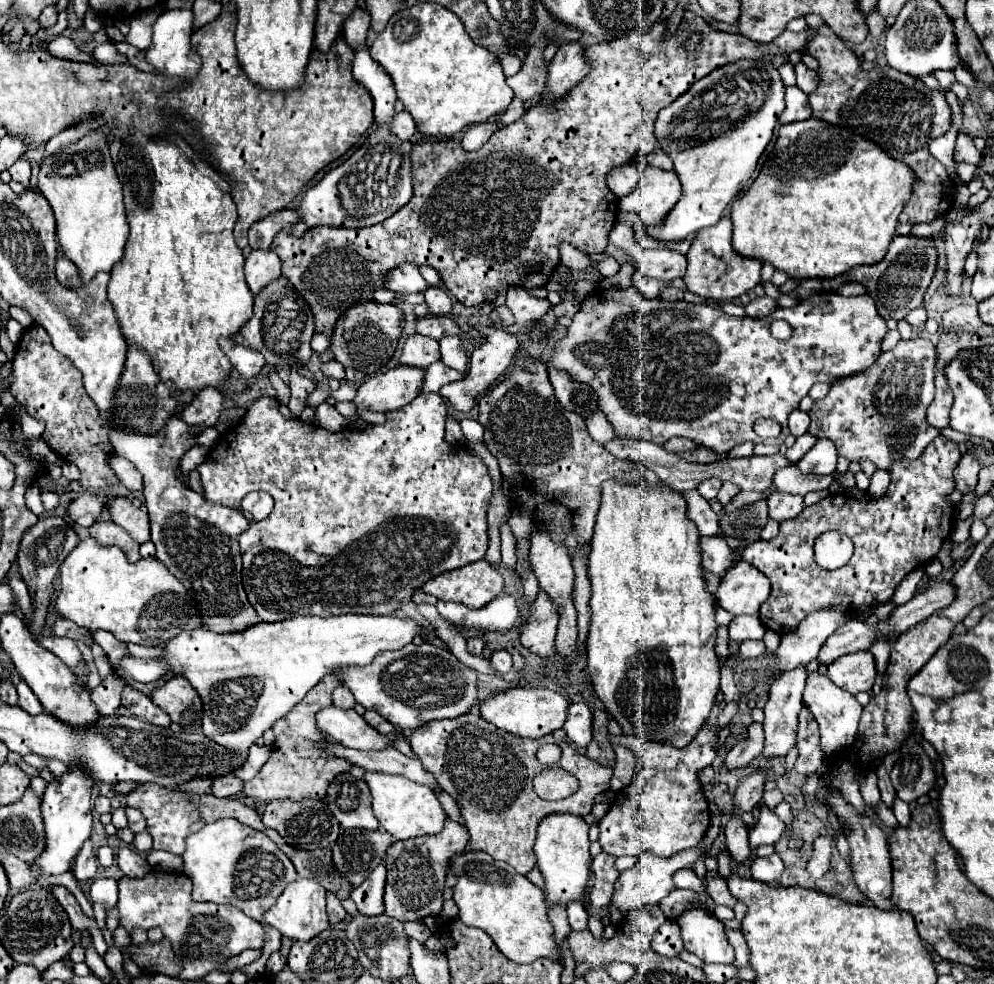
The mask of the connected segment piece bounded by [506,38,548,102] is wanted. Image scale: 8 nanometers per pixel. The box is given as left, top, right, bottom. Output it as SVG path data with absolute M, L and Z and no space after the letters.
M540 38L538 40L538 48L532 48L528 52L528 56L524 58L522 70L518 74L506 78L506 84L524 102L540 96L542 94L542 88L546 84L544 78L548 76L548 62L542 56L542 52L544 52L546 46L548 46L548 40L546 38Z

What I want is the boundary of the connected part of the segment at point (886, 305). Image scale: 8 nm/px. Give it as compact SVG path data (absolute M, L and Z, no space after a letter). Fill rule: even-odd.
M912 234L896 236L888 248L888 254L884 256L884 260L876 262L874 266L872 264L870 266L856 266L856 268L848 270L846 274L834 278L832 282L840 286L848 278L848 280L856 280L856 282L864 284L868 294L874 298L876 308L882 314L882 318L904 320L908 316L908 312L922 306L924 294L932 282L934 272L936 272L936 264L938 264L938 252L936 252L930 238L918 238Z

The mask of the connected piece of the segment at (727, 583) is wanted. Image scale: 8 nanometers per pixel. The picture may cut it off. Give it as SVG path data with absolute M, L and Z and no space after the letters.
M738 562L730 568L716 590L718 604L732 616L758 614L760 604L770 596L770 580L754 566Z

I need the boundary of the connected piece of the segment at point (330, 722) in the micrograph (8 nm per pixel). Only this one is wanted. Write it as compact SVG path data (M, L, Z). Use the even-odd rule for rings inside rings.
M330 706L316 716L318 728L326 732L328 738L342 742L346 748L356 750L384 750L386 746L392 746L392 740L388 740L384 734L376 732L360 714L354 710L342 710L336 706Z

